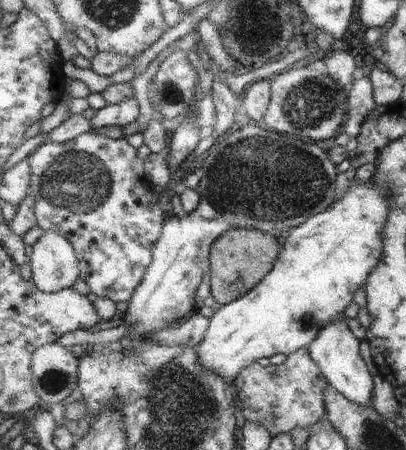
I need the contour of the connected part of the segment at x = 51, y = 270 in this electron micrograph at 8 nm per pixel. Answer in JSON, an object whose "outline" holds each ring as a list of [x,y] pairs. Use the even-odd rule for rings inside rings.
{"outline":[[[46,230],[33,246],[30,256],[32,282],[43,292],[67,290],[80,278],[80,260],[71,242],[61,233]]]}

